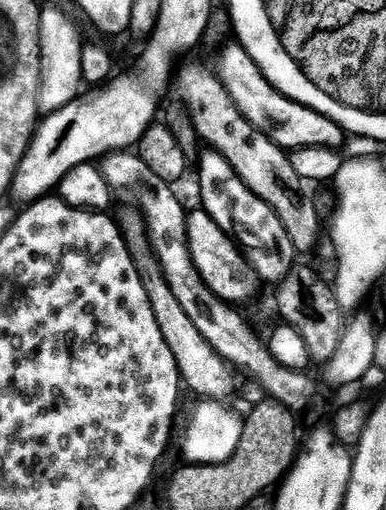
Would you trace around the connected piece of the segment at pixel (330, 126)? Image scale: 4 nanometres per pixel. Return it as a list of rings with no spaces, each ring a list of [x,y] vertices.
[[[239,44],[232,45],[222,52],[221,63],[215,66],[215,70],[223,85],[231,92],[236,92],[238,95],[241,93],[245,98],[253,97],[254,115],[252,114],[252,117],[254,119],[261,118],[266,114],[277,125],[278,132],[285,137],[286,143],[284,142],[284,145],[286,147],[327,146],[341,148],[345,138],[347,139],[347,134],[339,124],[335,124],[330,118],[325,118],[314,110],[308,110],[306,106],[300,106],[297,102],[292,102],[284,94],[277,93],[258,66],[251,61],[244,48]]]

